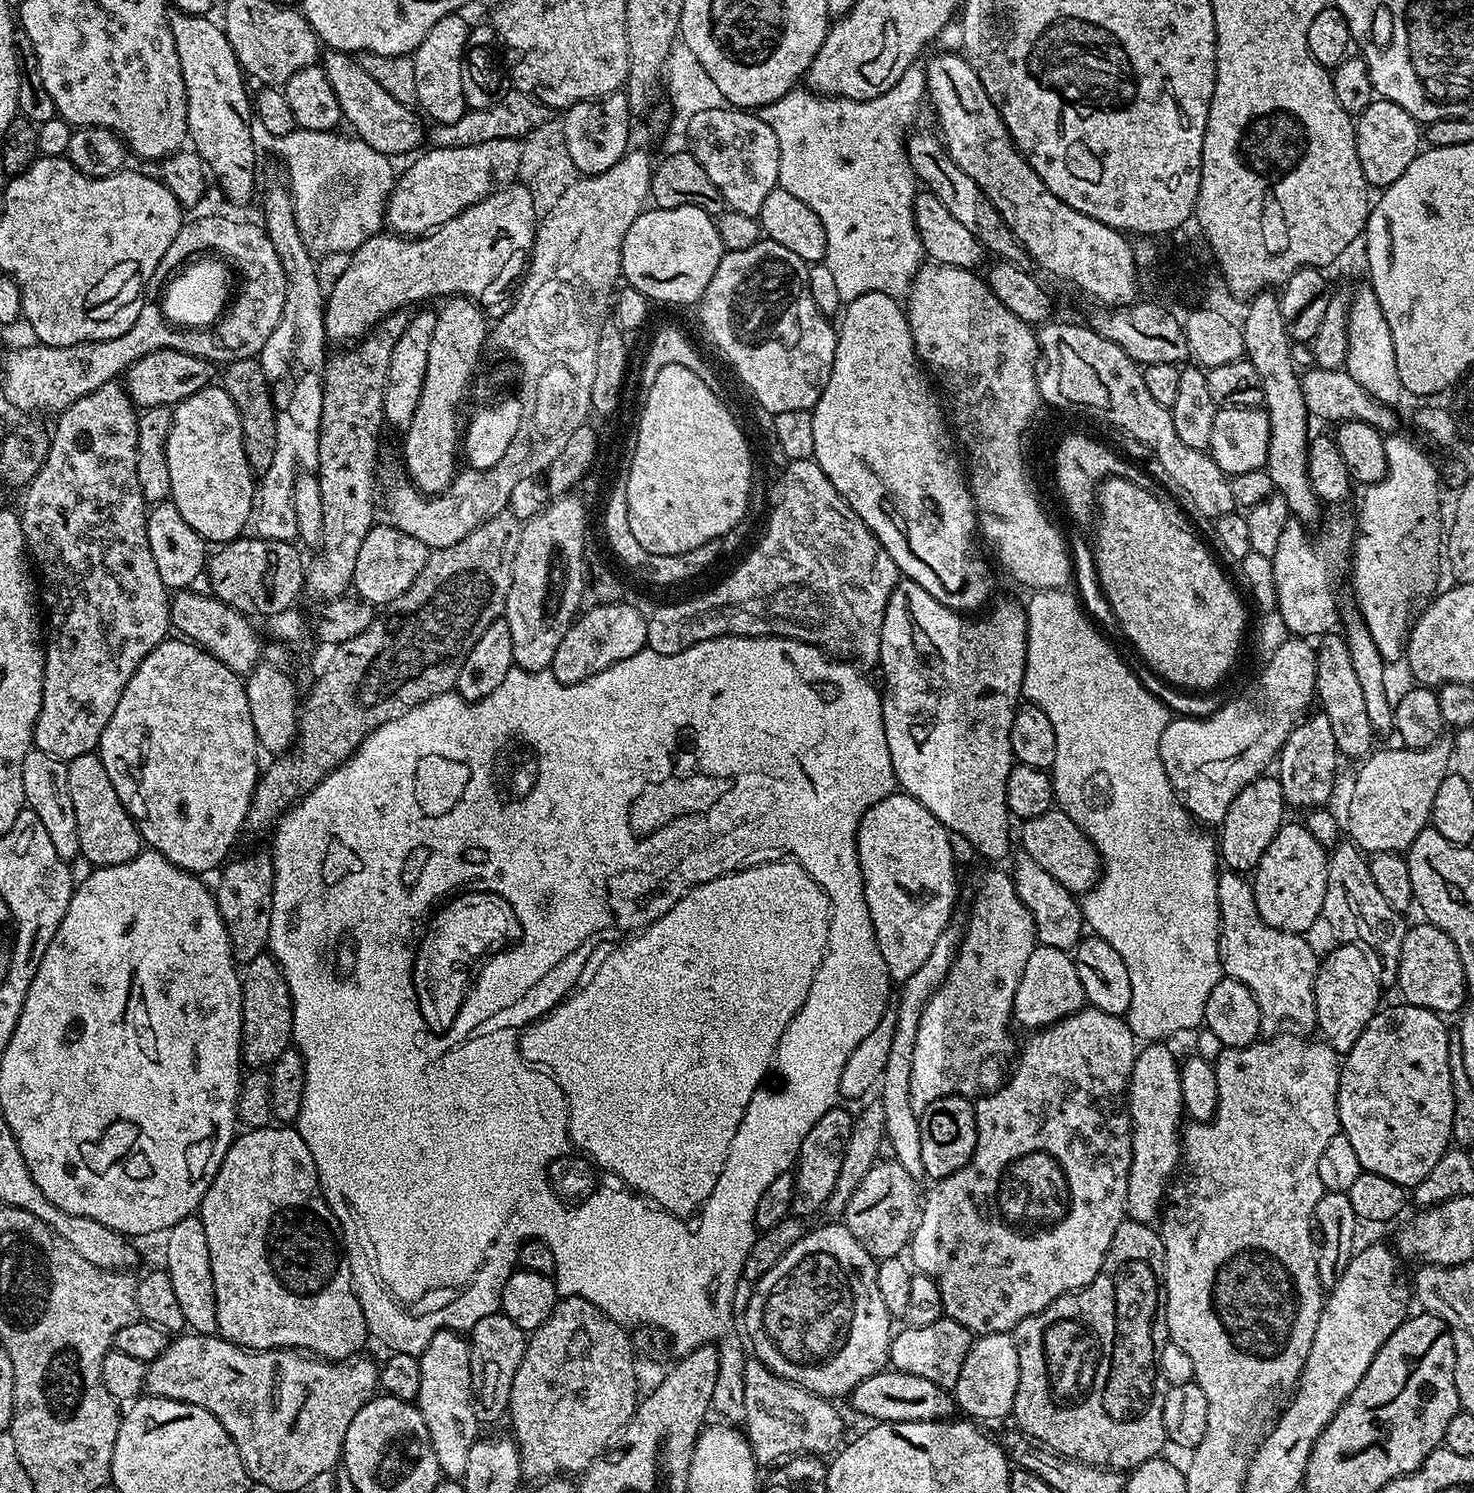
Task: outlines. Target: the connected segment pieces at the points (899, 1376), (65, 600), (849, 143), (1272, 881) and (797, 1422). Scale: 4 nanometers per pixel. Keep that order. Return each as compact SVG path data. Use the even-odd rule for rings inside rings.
M885 1370L858 1382L850 1394L851 1400L854 1411L869 1416L869 1421L885 1424L951 1420L958 1412L955 1395L949 1389L929 1382L926 1378L918 1378L918 1374L895 1370Z
M111 382L98 386L89 396L78 398L69 408L64 409L55 417L56 429L50 432L49 453L42 462L41 469L24 492L24 509L18 515L24 531L24 543L42 581L42 604L46 609L46 647L44 648L44 689L42 690L42 706L32 730L32 742L35 751L45 752L62 761L70 761L87 752L96 752L100 746L102 730L106 730L106 722L114 718L114 710L118 710L118 702L122 698L122 690L126 690L126 682L134 678L134 670L142 666L142 662L158 647L170 632L170 589L158 575L158 566L154 563L154 554L150 550L148 537L148 513L146 501L142 494L142 486L138 486L138 408L132 403L127 388L123 383Z
M917 62L906 66L902 78L898 78L898 82L894 82L894 86L890 90L886 90L886 94L882 94L873 100L843 100L840 96L822 96L811 90L800 91L790 91L768 105L767 108L759 109L758 112L762 122L766 122L770 126L770 130L774 130L774 138L778 138L779 187L785 188L790 194L794 194L794 198L806 202L806 206L810 206L810 210L814 210L814 214L818 214L818 218L822 222L822 230L826 230L826 254L822 262L834 278L841 301L847 302L854 298L862 298L862 294L870 294L871 292L897 298L907 297L912 287L912 280L915 278L917 270L925 263L926 257L922 242L918 238L918 230L914 226L912 203L916 200L918 181L912 173L912 167L908 161L904 127L915 118L916 111L920 108L920 100L922 104L925 99L927 91L925 65Z
M1300 822L1281 824L1278 834L1274 834L1274 842L1266 846L1266 854L1262 854L1250 880L1258 914L1278 930L1307 933L1307 928L1314 927L1316 919L1321 919L1327 877L1328 852L1316 841L1314 834L1310 834Z
M755 1358L745 1359L742 1386L746 1390L746 1414L742 1428L757 1465L779 1465L793 1456L805 1454L824 1458L841 1447L845 1439L844 1420L831 1399L815 1396L805 1388L791 1384Z

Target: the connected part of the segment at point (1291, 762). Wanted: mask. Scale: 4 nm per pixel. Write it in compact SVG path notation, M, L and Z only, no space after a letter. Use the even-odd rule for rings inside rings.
M1322 710L1317 711L1316 716L1311 716L1301 719L1295 725L1297 728L1284 736L1284 745L1278 753L1278 765L1280 764L1278 779L1282 786L1285 805L1289 809L1323 808L1329 803L1328 799L1331 798L1332 791L1336 788L1338 753L1330 718L1326 718Z

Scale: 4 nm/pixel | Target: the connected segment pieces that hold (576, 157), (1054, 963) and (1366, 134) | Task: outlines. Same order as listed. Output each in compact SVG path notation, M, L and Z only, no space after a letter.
M623 91L613 92L600 100L578 102L567 109L562 116L564 138L570 159L574 162L577 173L584 176L597 176L610 166L614 166L629 151L628 144L628 97Z
M1037 943L1030 958L1026 958L1026 970L1022 970L1022 978L1014 994L1012 1020L1020 1023L1024 1028L1032 1028L1031 1030L1049 1028L1062 1018L1079 1012L1085 1004L1075 959L1069 953L1058 950L1054 946Z
M1379 98L1373 99L1372 104L1355 117L1354 123L1358 162L1362 162L1362 174L1368 185L1373 189L1383 190L1398 182L1398 178L1406 174L1406 166L1410 166L1410 162L1414 162L1414 158L1421 151L1421 125L1410 114L1406 114L1402 106Z

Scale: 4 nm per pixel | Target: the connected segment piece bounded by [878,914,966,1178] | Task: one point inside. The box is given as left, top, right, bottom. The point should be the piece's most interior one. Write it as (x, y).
(902, 1124)

